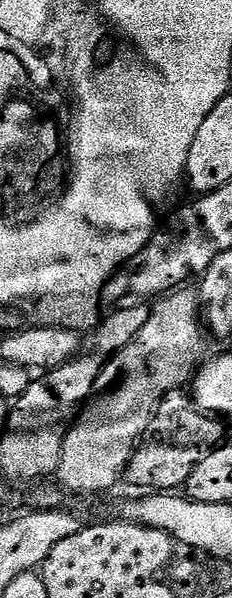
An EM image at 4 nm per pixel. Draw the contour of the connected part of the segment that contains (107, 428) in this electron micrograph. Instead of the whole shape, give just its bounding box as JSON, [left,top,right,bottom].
[57,288,208,494]

